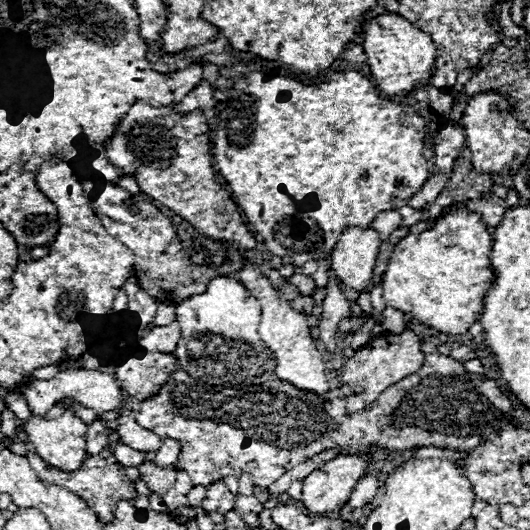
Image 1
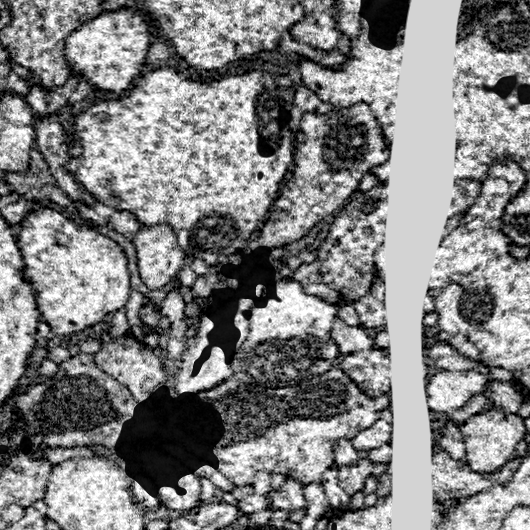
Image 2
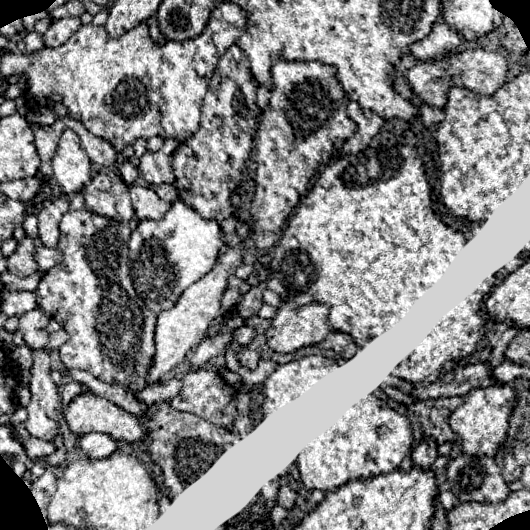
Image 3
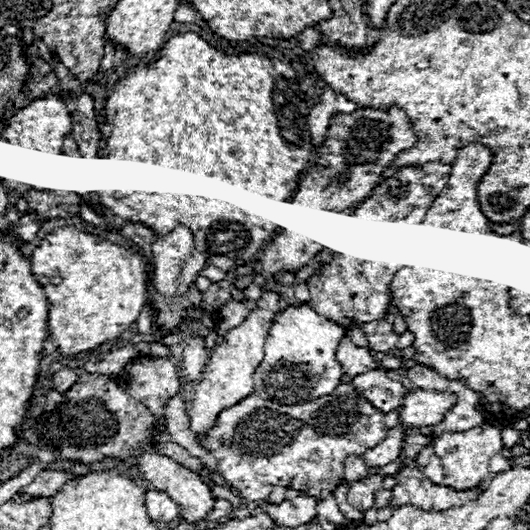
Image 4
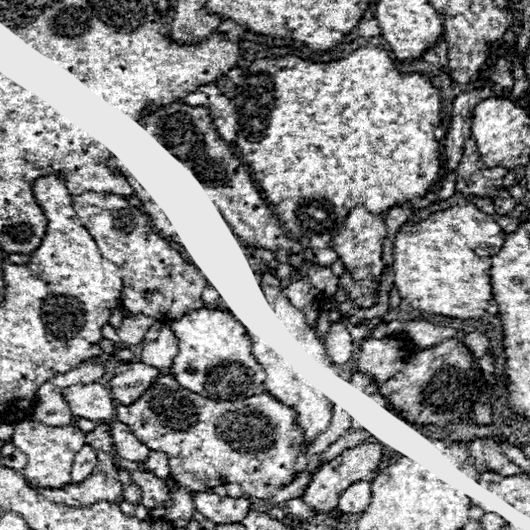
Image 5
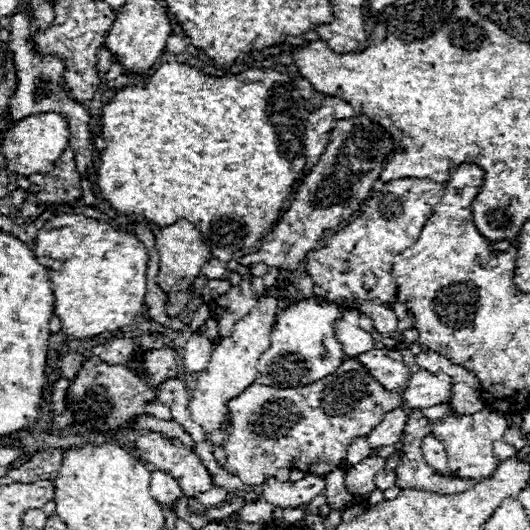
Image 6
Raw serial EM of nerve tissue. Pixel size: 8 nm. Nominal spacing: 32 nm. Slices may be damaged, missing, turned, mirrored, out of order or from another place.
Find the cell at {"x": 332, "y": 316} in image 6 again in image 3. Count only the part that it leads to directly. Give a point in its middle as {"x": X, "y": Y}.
{"x": 191, "y": 245}

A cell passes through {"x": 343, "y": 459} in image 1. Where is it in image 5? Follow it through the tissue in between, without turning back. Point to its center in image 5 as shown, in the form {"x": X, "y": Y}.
{"x": 327, "y": 485}

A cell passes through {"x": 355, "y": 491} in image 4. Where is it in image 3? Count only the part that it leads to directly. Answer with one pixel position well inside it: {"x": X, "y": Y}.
{"x": 21, "y": 263}

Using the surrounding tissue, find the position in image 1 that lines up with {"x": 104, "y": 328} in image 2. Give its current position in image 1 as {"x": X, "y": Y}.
{"x": 410, "y": 328}

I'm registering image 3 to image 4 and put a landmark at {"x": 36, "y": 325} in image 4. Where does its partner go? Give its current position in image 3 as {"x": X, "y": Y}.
{"x": 340, "y": 497}

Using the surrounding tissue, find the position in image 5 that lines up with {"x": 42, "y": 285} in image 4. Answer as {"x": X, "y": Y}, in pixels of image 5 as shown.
{"x": 493, "y": 256}

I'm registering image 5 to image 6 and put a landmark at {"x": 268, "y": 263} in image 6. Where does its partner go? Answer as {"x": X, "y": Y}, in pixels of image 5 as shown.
{"x": 275, "y": 248}

